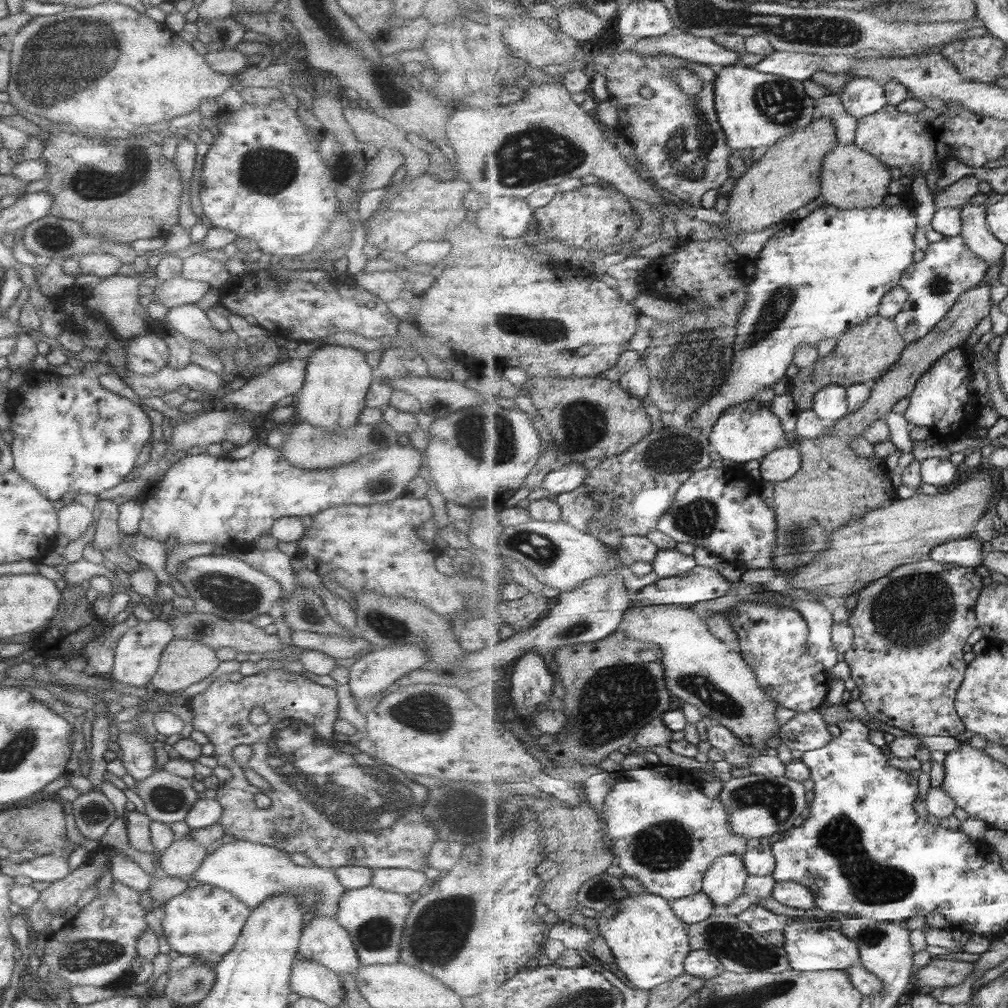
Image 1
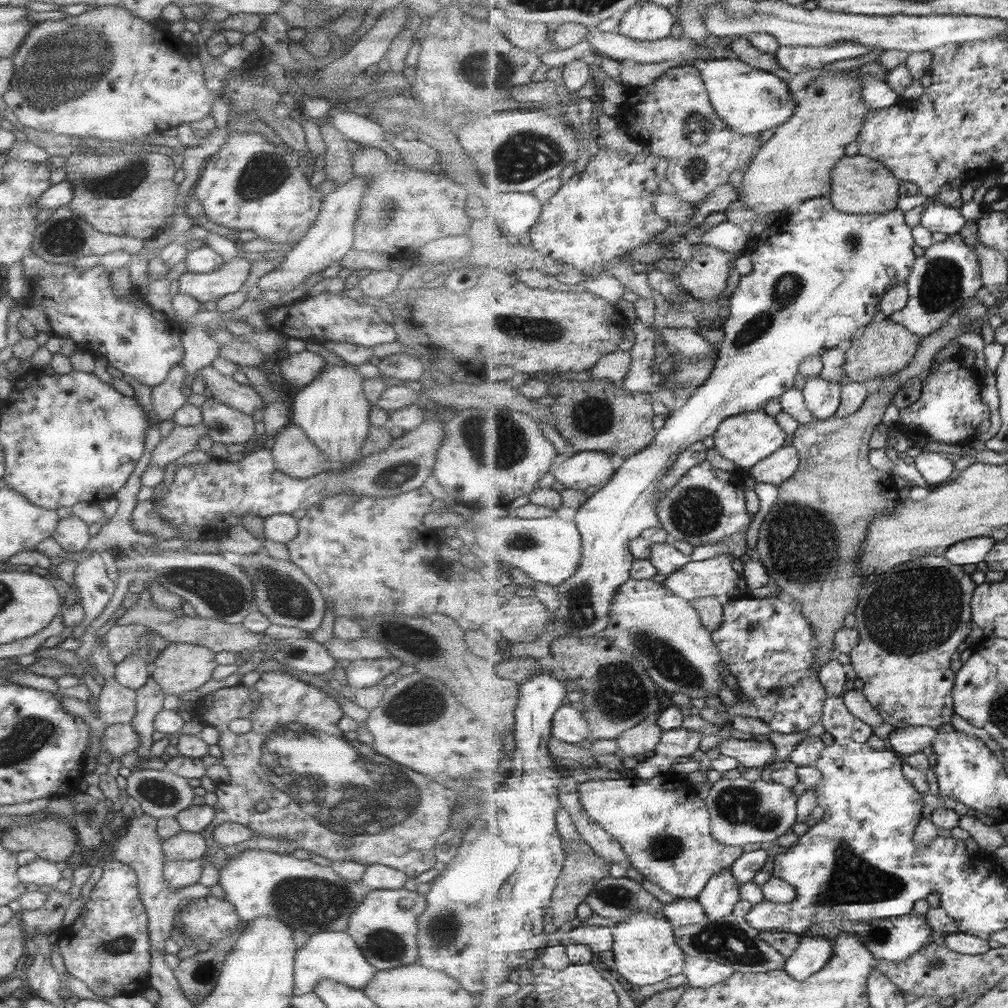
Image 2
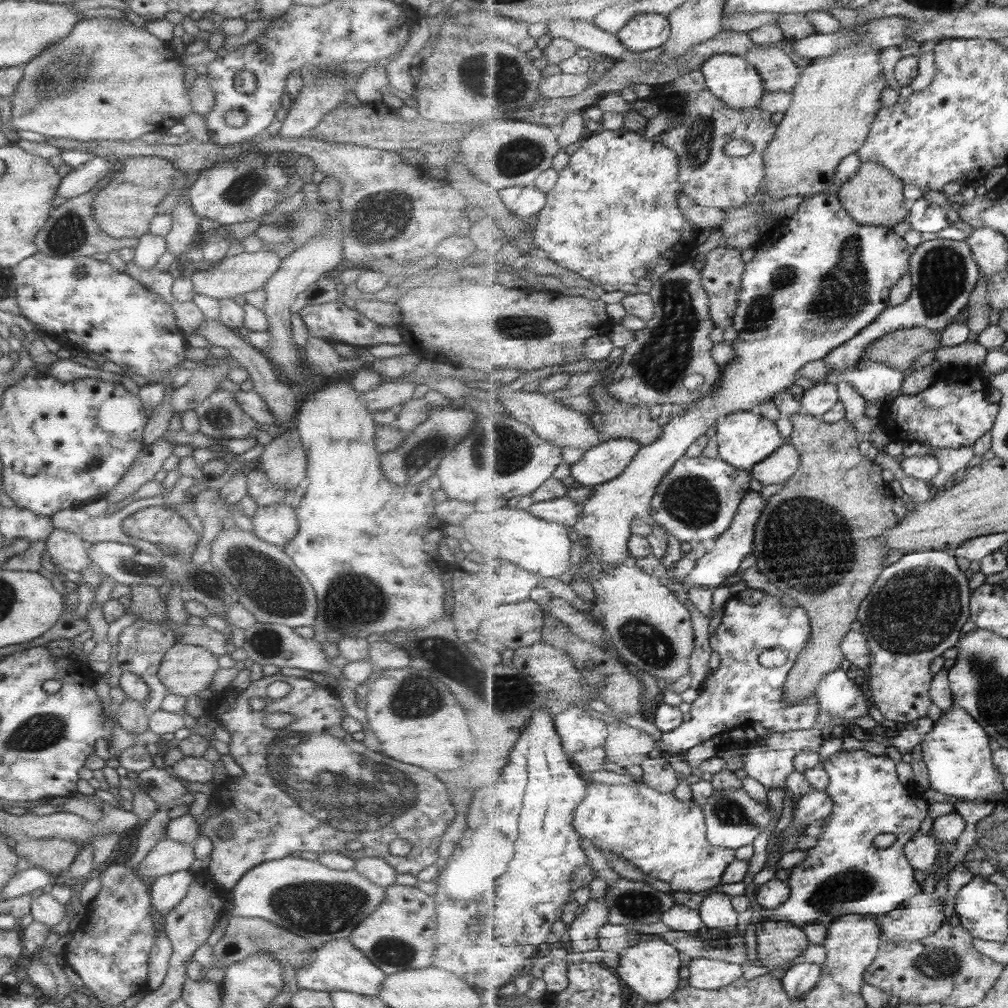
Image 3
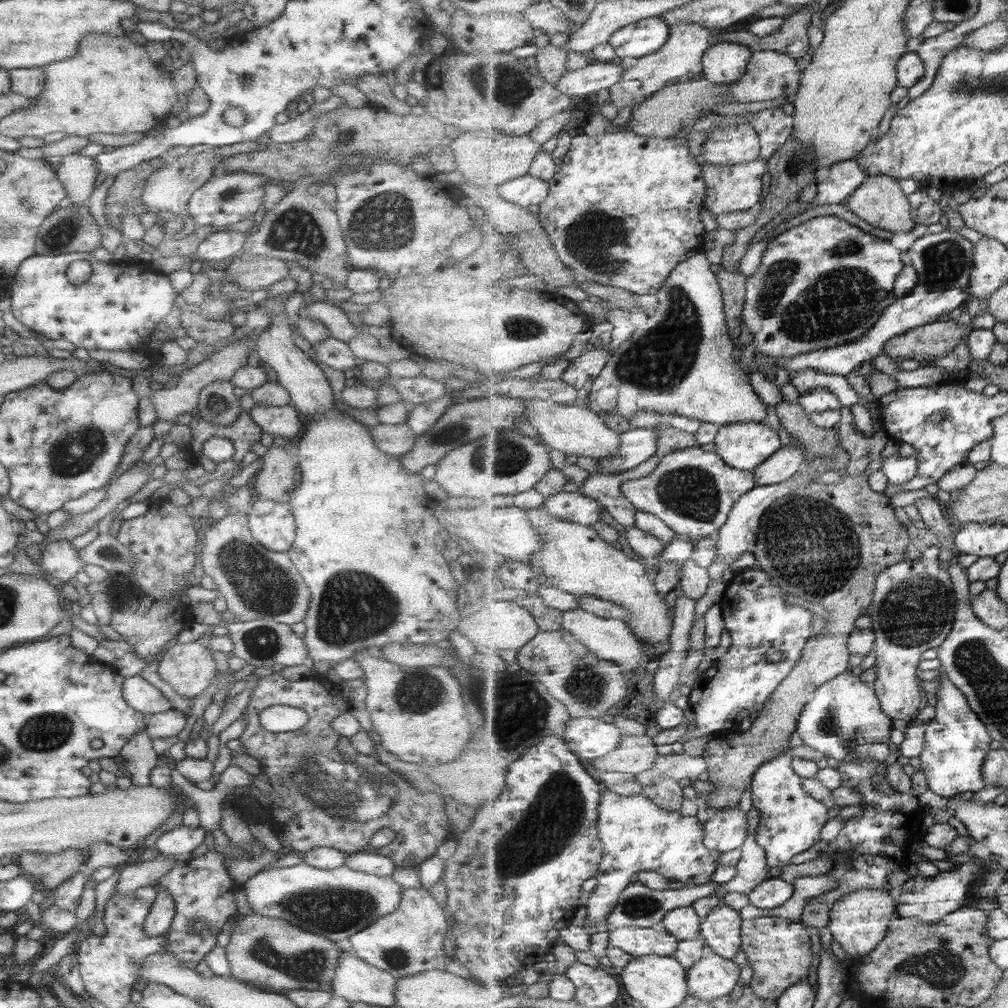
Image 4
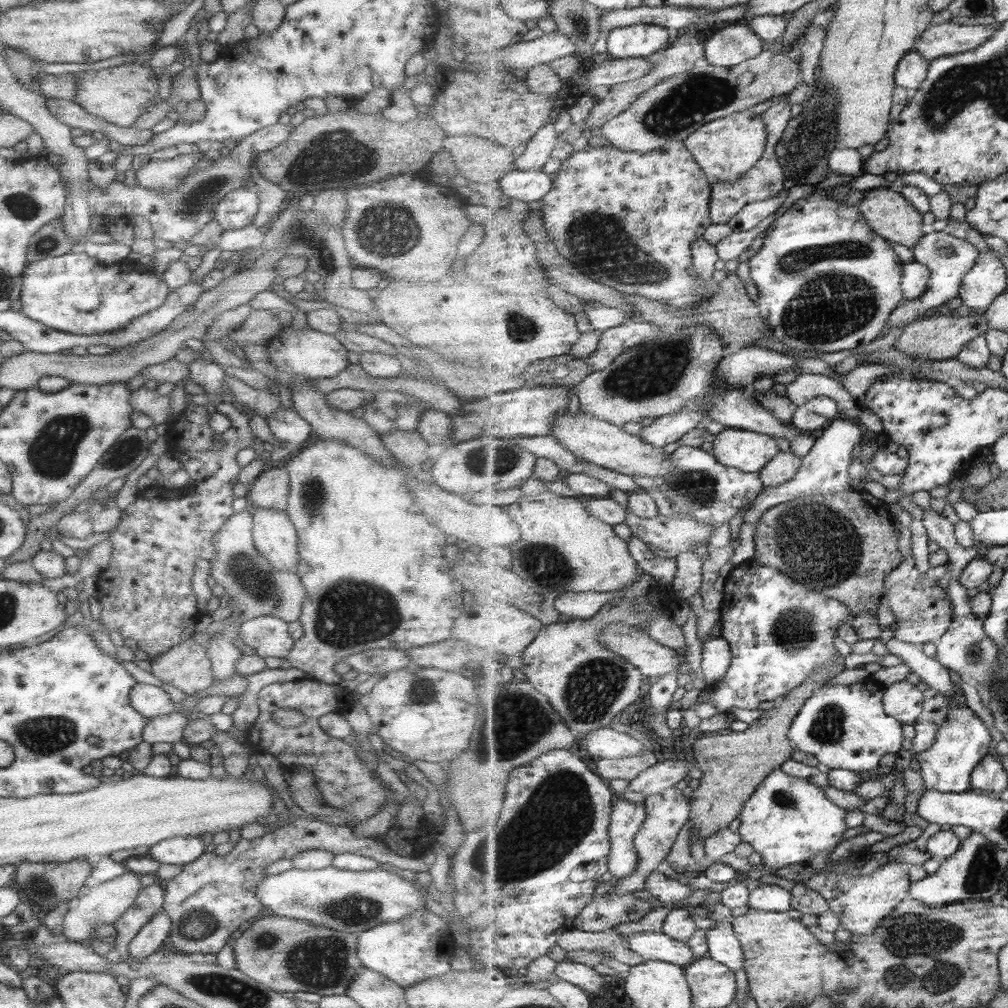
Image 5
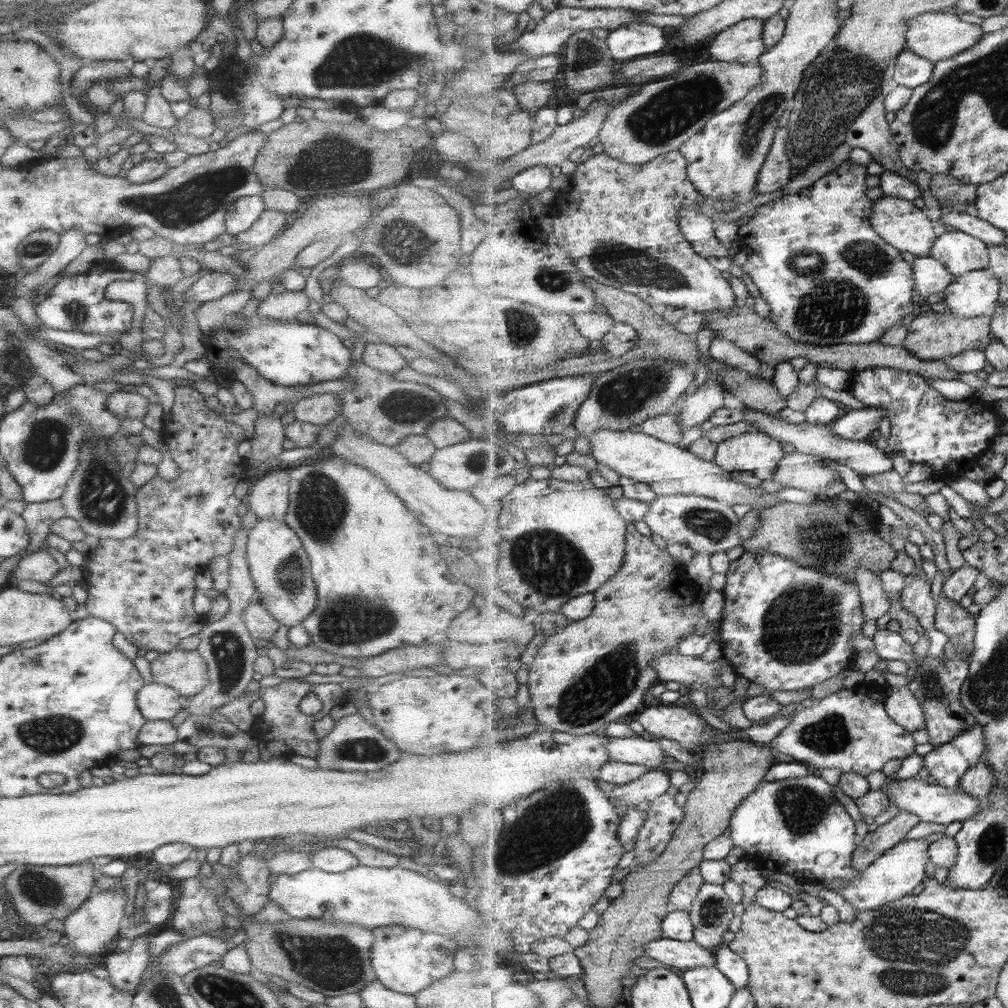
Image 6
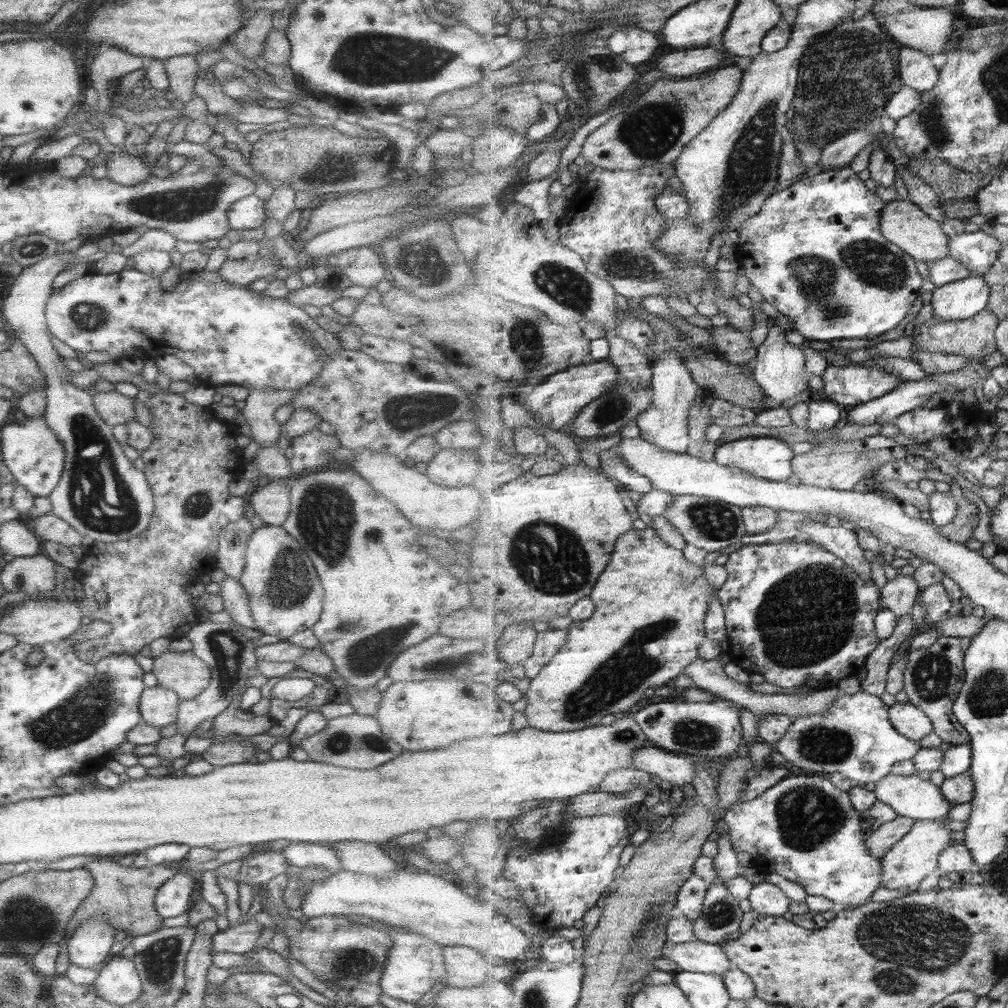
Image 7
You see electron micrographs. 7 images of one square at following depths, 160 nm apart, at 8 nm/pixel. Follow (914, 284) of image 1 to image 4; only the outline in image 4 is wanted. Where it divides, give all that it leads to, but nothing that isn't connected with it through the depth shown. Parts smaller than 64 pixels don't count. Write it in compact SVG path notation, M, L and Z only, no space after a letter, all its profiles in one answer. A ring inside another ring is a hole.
M945 229L932 234L924 234L914 241L907 250L911 259L911 266L919 273L917 286L911 294L898 297L895 304L887 307L873 328L867 334L860 336L849 343L833 348L821 349L810 353L800 354L790 359L776 361L761 351L755 350L754 355L759 364L767 366L773 372L777 367L788 371L789 380L795 378L800 372L812 368L823 374L833 374L846 377L860 368L862 363L879 356L884 352L887 342L895 336L905 334L907 331L925 326L954 316L962 304L967 304L970 296L970 276L974 271L974 246L968 238L955 231Z

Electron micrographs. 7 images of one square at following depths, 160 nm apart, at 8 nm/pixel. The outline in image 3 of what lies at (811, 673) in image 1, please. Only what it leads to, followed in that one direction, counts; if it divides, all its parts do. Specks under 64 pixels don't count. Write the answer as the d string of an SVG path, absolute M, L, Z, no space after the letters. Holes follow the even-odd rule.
M755 588L731 595L724 605L718 629L709 638L712 650L721 655L721 664L699 686L698 697L691 703L691 719L671 732L662 733L657 752L685 755L687 750L713 739L716 734L754 722L773 732L815 727L819 707L814 699L798 706L787 706L784 700L787 677L812 634L810 616L803 606L785 606L775 596ZM777 647L788 655L786 663L777 668L763 667L759 656L765 650Z

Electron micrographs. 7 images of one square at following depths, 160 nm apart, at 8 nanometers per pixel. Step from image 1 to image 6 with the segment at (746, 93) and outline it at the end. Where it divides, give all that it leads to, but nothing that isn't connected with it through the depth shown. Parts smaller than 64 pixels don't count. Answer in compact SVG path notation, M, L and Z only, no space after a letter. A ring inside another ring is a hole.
M753 18L719 32L714 40L707 44L713 61L758 64L759 58L766 55L768 50L763 38L763 25L765 21Z

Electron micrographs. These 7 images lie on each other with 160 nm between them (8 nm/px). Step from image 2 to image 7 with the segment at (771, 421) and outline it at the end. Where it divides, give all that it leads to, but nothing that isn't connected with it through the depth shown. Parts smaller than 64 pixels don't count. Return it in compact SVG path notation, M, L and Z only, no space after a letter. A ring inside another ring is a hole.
M753 437L735 440L719 445L716 451L716 462L729 468L737 468L759 479L771 482L785 482L795 476L793 460L795 452L791 445L775 437Z

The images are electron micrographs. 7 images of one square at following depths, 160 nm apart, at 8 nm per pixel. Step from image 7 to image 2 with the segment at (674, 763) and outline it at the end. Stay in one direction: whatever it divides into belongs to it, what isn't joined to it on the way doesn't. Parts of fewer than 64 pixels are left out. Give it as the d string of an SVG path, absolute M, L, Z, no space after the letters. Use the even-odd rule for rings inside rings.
M563 705L554 716L552 738L568 744L591 744L588 718L573 706Z

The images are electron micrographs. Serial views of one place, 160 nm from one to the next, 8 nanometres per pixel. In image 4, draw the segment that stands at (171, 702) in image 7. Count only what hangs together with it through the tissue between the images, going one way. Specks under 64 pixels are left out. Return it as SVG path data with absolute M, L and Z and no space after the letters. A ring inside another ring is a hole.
M139 674L125 677L121 692L127 706L144 716L170 709L169 701L159 692L159 689L147 683Z

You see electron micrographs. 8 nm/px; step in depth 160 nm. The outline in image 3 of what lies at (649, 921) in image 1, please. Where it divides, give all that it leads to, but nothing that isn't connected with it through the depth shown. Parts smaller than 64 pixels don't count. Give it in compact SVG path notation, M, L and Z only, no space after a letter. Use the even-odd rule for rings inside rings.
M661 934L641 938L635 947L623 951L620 955L619 967L614 968L616 975L646 1004L659 1004L671 999L685 983L682 979L682 955L674 945L665 941Z

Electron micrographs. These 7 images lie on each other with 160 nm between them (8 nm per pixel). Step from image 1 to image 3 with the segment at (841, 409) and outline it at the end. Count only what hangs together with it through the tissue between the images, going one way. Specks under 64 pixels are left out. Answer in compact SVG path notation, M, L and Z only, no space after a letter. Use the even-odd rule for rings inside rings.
M829 383L814 385L809 389L803 390L800 401L805 414L822 417L836 404L839 404L838 386Z

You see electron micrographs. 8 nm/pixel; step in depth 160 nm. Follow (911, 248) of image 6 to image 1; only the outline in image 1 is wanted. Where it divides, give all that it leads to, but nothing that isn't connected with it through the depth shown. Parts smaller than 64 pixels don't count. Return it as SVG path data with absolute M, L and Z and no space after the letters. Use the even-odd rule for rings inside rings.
M840 144L826 156L822 164L821 199L841 209L877 208L891 193L891 169L879 157L855 144Z

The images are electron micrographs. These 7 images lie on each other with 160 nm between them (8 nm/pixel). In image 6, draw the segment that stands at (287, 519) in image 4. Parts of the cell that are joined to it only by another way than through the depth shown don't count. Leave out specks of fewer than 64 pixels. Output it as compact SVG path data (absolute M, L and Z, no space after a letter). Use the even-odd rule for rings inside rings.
M257 520L255 525L248 530L245 558L258 602L279 625L297 626L313 613L313 609L315 609L315 585L311 582L308 558L305 552L301 550L297 536L283 521Z

